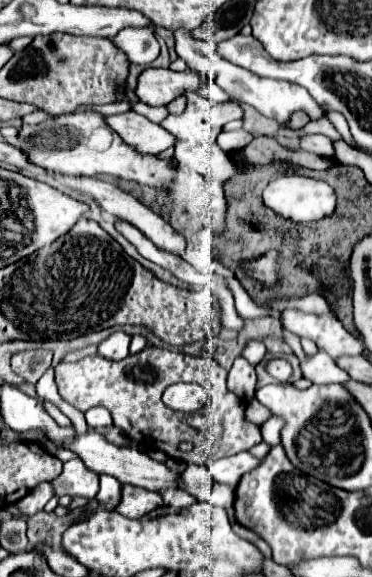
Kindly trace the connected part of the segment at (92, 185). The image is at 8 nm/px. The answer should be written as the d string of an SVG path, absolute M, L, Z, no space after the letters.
M69 178L69 180L65 180L65 184L71 186L71 188L75 188L75 190L79 190L79 192L83 192L83 194L93 196L105 212L109 212L111 216L115 216L119 220L125 220L125 222L133 224L135 228L139 228L161 250L167 250L167 252L173 252L173 254L179 254L179 256L185 250L185 246L187 246L185 238L179 232L175 232L169 222L165 222L161 216L157 216L155 212L151 212L145 204L141 204L137 198L133 198L127 192L123 192L115 184L109 184L109 182L103 182L103 180L97 180L97 178Z

